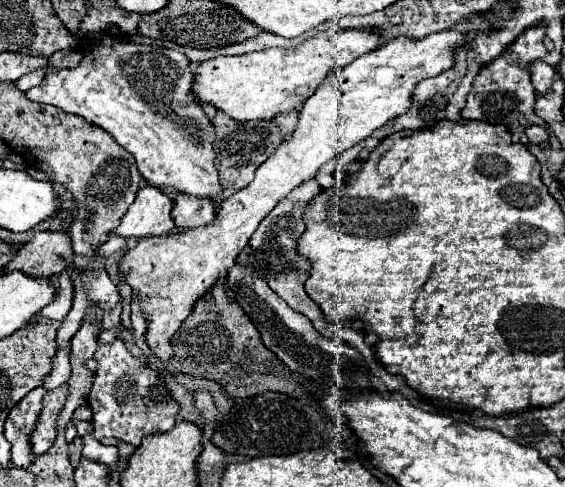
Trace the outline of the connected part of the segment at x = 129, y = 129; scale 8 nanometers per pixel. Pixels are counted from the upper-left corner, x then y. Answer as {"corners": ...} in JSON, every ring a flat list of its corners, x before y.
{"corners":[[104,37,102,41,82,43,82,63,76,69,50,71,46,79,26,92,27,97,39,103,54,105,66,113,80,115,92,125,108,131,114,141,126,149,134,159,138,173,146,183,158,187,174,187,180,193,210,197,220,195,222,187,214,167,214,127,206,119,202,107,190,97,190,61,186,55,160,49,154,45,136,45,118,37]]}

